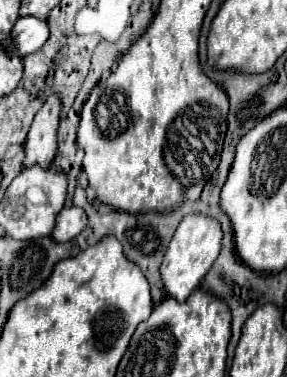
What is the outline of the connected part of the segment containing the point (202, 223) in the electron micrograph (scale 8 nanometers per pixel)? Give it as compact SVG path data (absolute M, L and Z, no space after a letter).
M186 215L172 241L168 243L166 251L164 251L164 261L160 265L160 275L162 275L162 283L164 289L170 297L178 299L178 303L184 303L188 299L188 295L200 287L204 275L208 273L208 269L212 267L212 263L216 261L220 247L222 247L222 231L220 231L220 223L212 217L206 215Z

